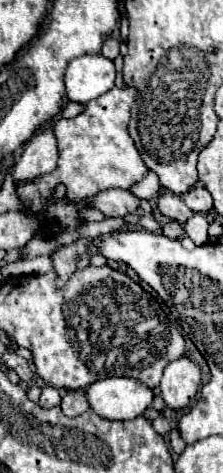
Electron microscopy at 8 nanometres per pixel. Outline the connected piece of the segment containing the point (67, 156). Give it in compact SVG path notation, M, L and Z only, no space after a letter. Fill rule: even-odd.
M111 88L103 96L85 104L85 112L77 118L59 118L53 126L59 146L59 168L51 174L37 178L35 182L17 186L17 194L27 200L29 210L41 214L45 222L61 224L63 230L77 228L77 212L85 208L85 200L105 188L129 188L147 174L147 166L141 160L131 136L127 134L129 112L135 104L135 88ZM57 184L67 188L67 202L47 202Z

